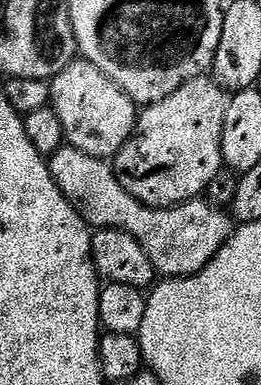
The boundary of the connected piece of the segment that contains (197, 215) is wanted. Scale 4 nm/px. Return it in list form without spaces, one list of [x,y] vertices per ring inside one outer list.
[[[60,148],[49,154],[48,164],[62,197],[87,226],[95,230],[119,229],[134,237],[146,252],[155,274],[163,278],[191,277],[199,273],[232,232],[231,218],[205,199],[171,205],[169,209],[151,209],[149,205],[140,204],[120,187],[113,168],[105,160],[89,157],[78,149]]]

